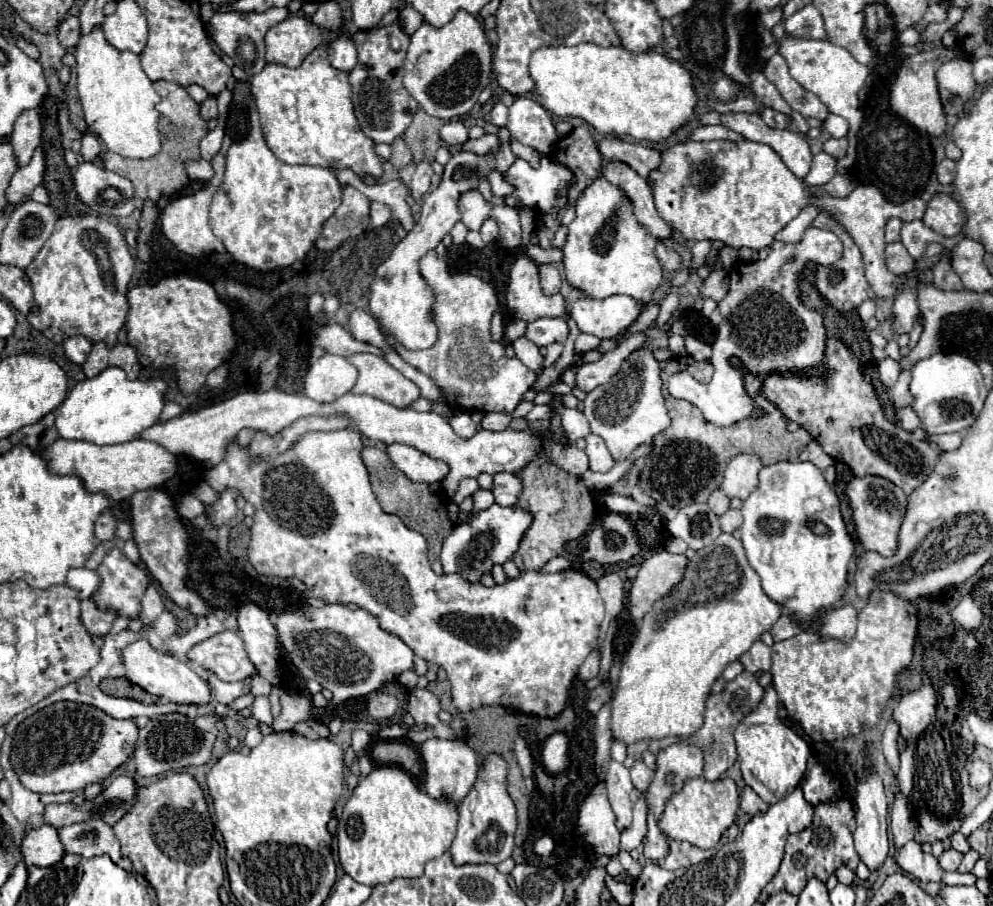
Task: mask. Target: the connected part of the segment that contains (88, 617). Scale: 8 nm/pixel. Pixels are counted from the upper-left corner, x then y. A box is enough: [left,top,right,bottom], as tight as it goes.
[82,598,118,636]

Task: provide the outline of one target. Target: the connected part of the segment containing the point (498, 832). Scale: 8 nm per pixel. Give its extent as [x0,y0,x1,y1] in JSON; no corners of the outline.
[450,752,516,864]

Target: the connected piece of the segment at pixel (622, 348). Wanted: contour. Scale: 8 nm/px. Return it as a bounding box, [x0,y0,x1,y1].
[576,332,646,392]

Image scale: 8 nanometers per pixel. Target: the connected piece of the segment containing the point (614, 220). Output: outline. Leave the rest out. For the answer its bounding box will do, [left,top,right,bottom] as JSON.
[560,174,662,302]

